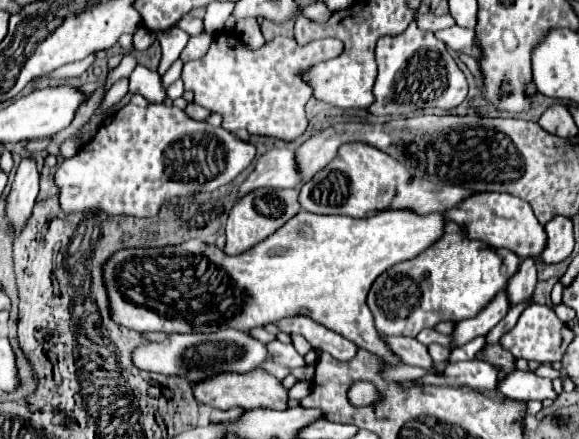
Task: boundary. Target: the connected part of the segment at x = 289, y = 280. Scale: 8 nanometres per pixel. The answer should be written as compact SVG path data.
M301 210L275 234L239 256L227 256L215 244L187 240L163 248L123 248L101 264L101 276L109 292L109 316L135 332L217 332L219 328L251 330L257 326L275 324L289 316L307 316L325 328L347 336L363 350L377 354L387 364L397 366L397 356L385 346L373 324L373 314L367 308L367 292L375 278L397 262L409 260L429 248L443 236L443 216L419 216L409 210L377 212L371 218L357 220L351 216L319 216Z

